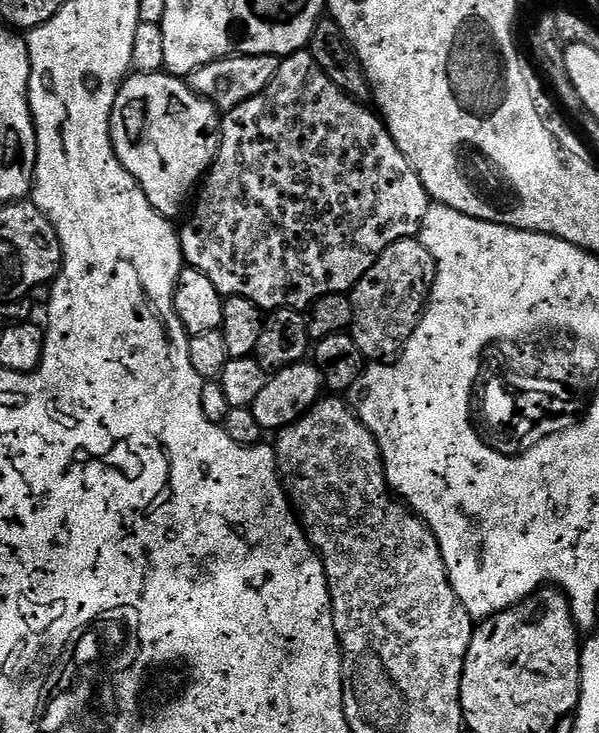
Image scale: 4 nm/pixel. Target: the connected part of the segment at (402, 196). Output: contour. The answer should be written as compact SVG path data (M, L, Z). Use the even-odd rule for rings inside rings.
M311 51L295 52L293 56L283 57L274 78L259 94L223 113L218 154L208 170L208 175L202 181L202 187L198 192L200 201L196 205L195 203L191 205L192 213L190 208L183 217L184 225L181 223L178 228L185 265L206 274L206 278L214 282L214 290L218 290L225 298L241 296L257 304L261 310L277 308L307 310L312 307L314 301L326 294L351 293L358 281L370 270L370 266L378 262L378 258L391 244L419 237L420 227L430 207L428 191L422 186L410 162L406 162L402 150L398 150L394 138L384 127L384 121L371 107L370 109L364 107L368 106L352 99L347 92L334 86L330 78L326 78L326 74L312 57Z

